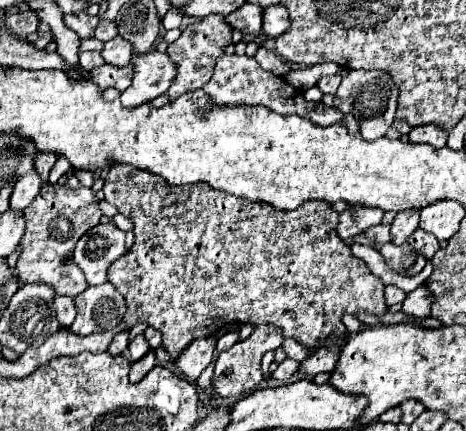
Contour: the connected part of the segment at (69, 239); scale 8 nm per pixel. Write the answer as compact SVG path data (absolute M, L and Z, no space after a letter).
M44 183L36 199L22 211L26 221L26 233L20 241L18 255L18 273L22 283L46 283L56 291L56 295L76 297L82 293L88 283L80 271L80 267L72 261L74 245L82 233L100 223L100 207L98 197L88 187L70 189L60 183Z

